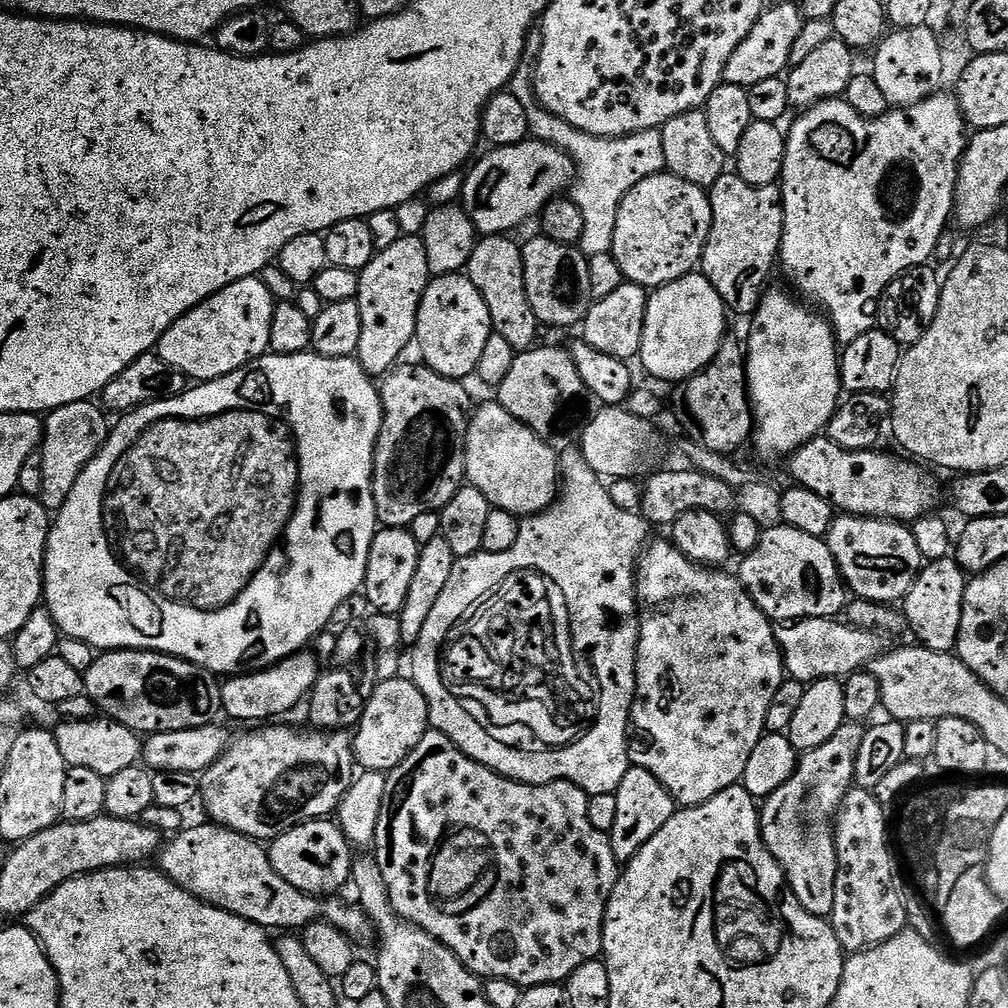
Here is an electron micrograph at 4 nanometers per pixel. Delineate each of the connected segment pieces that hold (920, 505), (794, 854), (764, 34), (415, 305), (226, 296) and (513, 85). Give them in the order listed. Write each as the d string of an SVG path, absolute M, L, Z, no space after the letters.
M821 434L791 453L787 463L796 479L793 481L799 487L820 495L832 504L833 509L849 516L911 522L939 509L936 507L940 504L940 484L927 472L927 467L908 458L899 460L896 456L876 451L880 450L859 448L855 452L838 446L827 435Z
M844 723L830 742L803 753L796 761L794 774L774 794L763 797L759 805L760 833L766 850L784 870L798 902L815 916L828 918L834 910L834 878L838 874L834 817L842 798L854 786L854 762L865 731L863 723Z
M799 3L775 4L764 9L758 22L754 22L754 30L750 30L750 34L742 38L738 50L730 54L730 62L726 62L723 83L750 89L758 86L758 82L763 82L766 78L784 76L789 71L790 46L794 46L794 38L802 34L805 18L800 12Z
M401 236L394 246L377 252L372 261L361 270L360 285L356 295L356 305L362 314L362 338L358 338L358 350L355 359L360 361L368 375L373 378L383 378L401 363L404 351L413 347L416 338L416 323L418 322L418 310L422 302L422 294L426 290L430 273L426 262L426 246L423 239L417 236Z
M251 276L245 280L226 286L216 292L210 299L203 300L197 308L192 308L170 330L164 332L158 345L158 355L174 370L178 370L189 381L203 382L217 380L226 374L234 374L234 370L245 368L249 362L269 351L270 322L276 309L270 290L266 290L260 276Z
M534 28L528 34L523 58L512 76L508 90L514 98L518 98L518 102L522 102L526 110L529 133L537 140L561 148L578 165L578 179L570 188L570 199L578 206L578 210L582 210L582 218L586 221L578 247L587 257L606 254L612 251L614 222L618 222L618 206L622 206L622 198L626 198L626 194L630 194L638 182L665 171L666 154L662 154L662 134L651 128L629 136L591 136L543 108L536 98L535 86L536 56L540 54L541 48L542 34L538 28Z

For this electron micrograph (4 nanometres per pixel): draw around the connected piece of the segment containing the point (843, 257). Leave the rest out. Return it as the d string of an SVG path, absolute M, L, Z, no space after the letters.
M940 90L936 92L933 96L928 96L924 100L918 102L917 104L910 105L908 107L893 107L891 110L884 112L878 118L874 118L871 120L870 118L866 118L865 116L860 116L858 114L858 110L854 110L848 105L847 100L843 98L837 98L834 100L823 100L821 104L815 104L812 108L803 109L799 113L800 116L796 121L792 124L792 129L789 127L786 132L786 139L788 145L786 146L786 158L784 159L784 174L782 177L782 191L784 193L784 237L782 238L782 242L780 243L780 254L778 257L779 267L782 269L784 267L784 276L789 280L790 283L793 284L791 287L795 289L797 293L805 301L811 302L817 309L822 310L823 315L826 317L829 324L832 326L832 332L835 334L837 341L841 345L849 344L850 342L854 342L854 338L858 338L862 334L866 334L870 331L870 329L877 327L878 320L875 315L872 316L868 312L864 312L864 307L867 304L875 305L877 301L879 301L881 294L888 289L888 284L894 279L901 276L906 270L910 270L911 268L918 268L929 263L928 260L932 255L936 252L936 247L940 244L940 235L944 232L944 227L947 226L948 220L953 219L954 216L954 205L956 203L956 175L958 174L958 170L960 169L960 160L964 157L964 147L967 146L970 136L969 133L964 133L966 131L966 125L964 123L964 115L962 114L962 110L960 109L960 103L957 102L955 95L949 94L948 96L945 93L946 91Z

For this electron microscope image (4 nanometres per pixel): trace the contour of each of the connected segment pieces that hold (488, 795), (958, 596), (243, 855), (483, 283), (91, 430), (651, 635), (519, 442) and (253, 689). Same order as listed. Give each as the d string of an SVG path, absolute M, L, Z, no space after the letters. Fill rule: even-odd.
M429 730L410 750L410 754L395 770L387 773L386 794L382 802L382 814L378 818L378 830L374 841L374 855L386 878L386 890L396 913L414 926L426 930L438 942L442 942L468 969L481 978L493 980L506 978L520 985L521 989L536 988L540 984L560 984L567 981L578 966L597 959L604 950L604 915L610 894L622 871L609 833L594 830L588 817L588 793L571 784L569 780L555 780L549 784L523 784L482 766L471 760L446 734Z
M945 558L943 560L929 560L920 569L918 578L914 586L904 596L902 601L902 611L908 620L911 635L916 635L921 645L935 652L952 652L958 642L958 630L962 626L962 602L964 601L964 586L966 583L966 573L955 559Z
M203 823L196 824L193 828L192 825L185 827L183 832L178 832L171 837L158 853L159 871L169 876L178 886L182 886L182 890L186 890L191 896L198 897L204 904L246 918L265 930L273 930L272 928L303 930L310 924L323 921L323 923L342 930L342 934L346 934L346 938L351 940L353 945L361 946L360 944L368 944L371 940L373 943L377 939L376 928L373 926L371 918L362 911L359 903L347 904L344 900L336 900L340 898L324 899L290 886L290 882L286 882L286 878L282 878L282 874L278 874L278 870L274 870L268 857L268 849L261 841L252 840L249 836L223 828L220 824Z
M504 234L477 239L472 245L466 275L470 282L474 282L478 294L482 294L486 310L490 310L493 332L502 334L502 338L506 338L506 342L510 342L510 346L514 346L519 354L527 352L537 343L536 331L541 331L542 325L530 306L530 298L526 298L524 254L521 245L508 239L512 238Z
M79 400L61 408L54 408L43 417L44 439L38 449L42 454L42 490L38 499L48 513L55 514L62 506L66 506L66 498L70 498L70 490L74 490L74 482L78 482L82 470L86 470L86 466L107 442L110 431L110 420L108 424L107 418L109 419L105 409L92 400Z
M653 539L641 551L640 562L636 566L636 604L640 607L640 641L636 651L636 697L632 703L632 713L628 716L628 758L635 767L650 770L662 786L676 799L677 805L693 808L726 790L730 786L741 783L744 779L746 762L750 762L750 754L754 754L754 746L766 734L766 710L770 710L770 702L774 702L774 694L778 694L778 686L786 678L784 659L776 641L776 630L773 621L754 603L752 596L743 584L728 570L716 566L695 564L682 550L678 550L671 539Z
M498 402L484 404L473 411L464 439L464 474L467 483L482 490L493 508L501 508L510 514L527 518L543 512L558 495L558 452L552 449L545 437L532 432L522 422L515 420Z
M311 651L295 652L268 668L261 668L259 672L246 672L238 676L227 677L220 686L220 706L223 715L232 720L260 720L256 722L272 722L277 718L284 718L291 708L296 708L305 703L306 697L311 693L313 686L321 679L321 661Z

